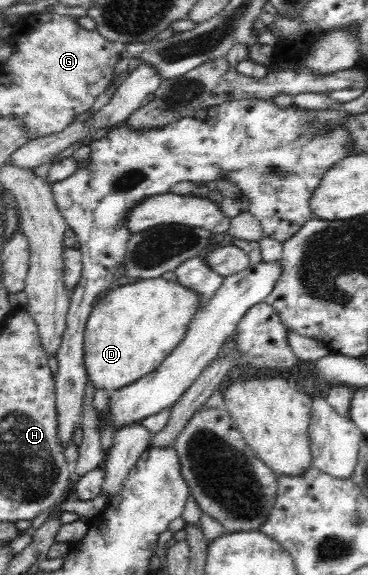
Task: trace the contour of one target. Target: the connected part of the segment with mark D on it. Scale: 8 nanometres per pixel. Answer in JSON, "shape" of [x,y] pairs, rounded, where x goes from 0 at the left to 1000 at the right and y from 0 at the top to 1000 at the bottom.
{"shape":[[[440,480],[310,501],[255,532],[228,570],[236,664],[302,683],[413,649],[505,583],[543,530],[538,511]]]}

